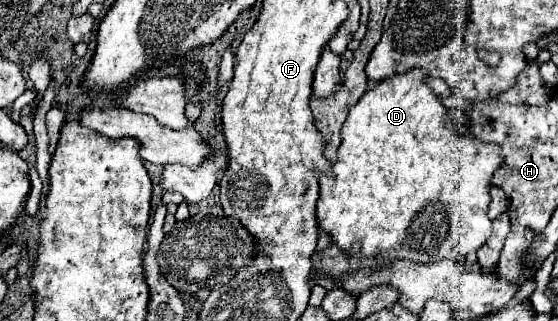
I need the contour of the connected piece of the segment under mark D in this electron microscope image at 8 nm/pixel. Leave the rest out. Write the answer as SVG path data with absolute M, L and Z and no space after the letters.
M411 68L403 74L397 74L389 80L379 82L379 86L375 86L373 90L369 90L367 94L363 94L363 98L351 108L343 128L341 128L341 146L339 146L339 154L337 154L337 162L333 164L333 176L325 176L319 174L319 184L321 184L321 192L319 192L319 202L317 202L317 222L321 228L325 228L331 238L333 244L337 244L343 250L351 250L353 246L359 246L357 256L359 258L373 258L375 262L389 262L395 258L405 258L405 260L413 260L413 262L437 262L443 258L453 258L453 260L463 260L467 252L477 250L479 246L483 246L483 242L491 236L491 220L487 216L489 210L489 202L491 202L491 176L493 172L503 164L503 154L501 154L501 146L497 146L495 142L487 144L487 142L479 142L473 136L467 136L467 126L455 122L449 116L449 110L443 106L443 102L433 94L433 90L427 86L427 76L423 74L421 68Z

